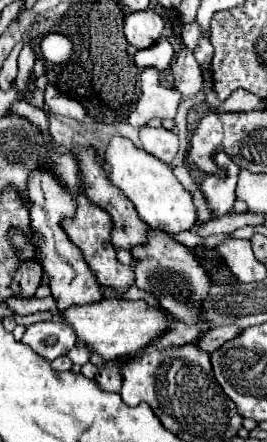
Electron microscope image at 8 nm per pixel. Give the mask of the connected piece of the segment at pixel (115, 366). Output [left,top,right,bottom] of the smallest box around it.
[95,362,121,392]

